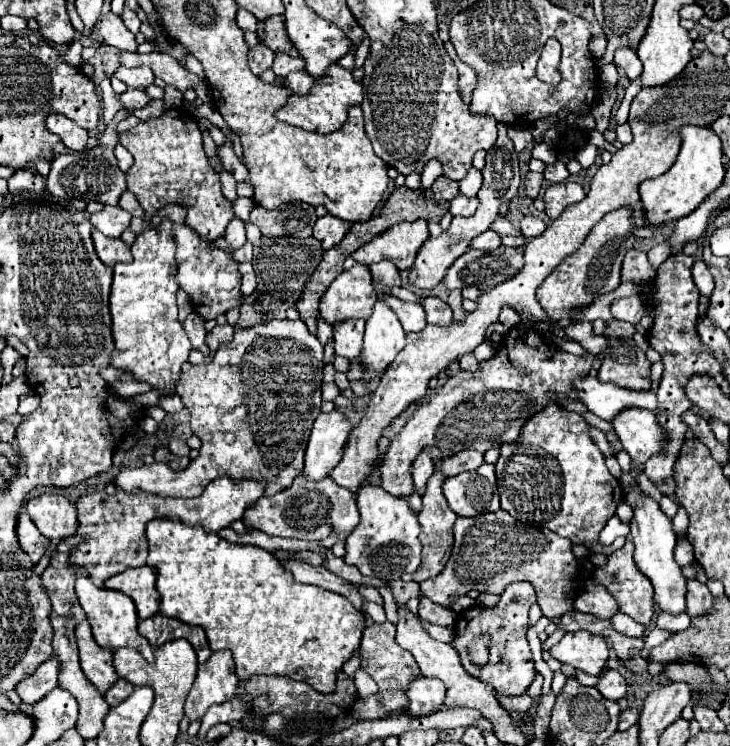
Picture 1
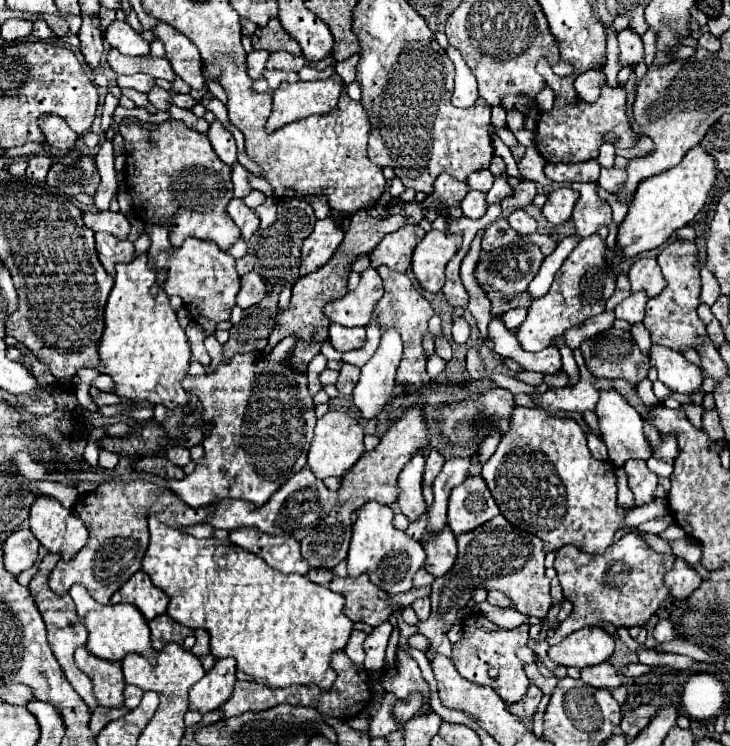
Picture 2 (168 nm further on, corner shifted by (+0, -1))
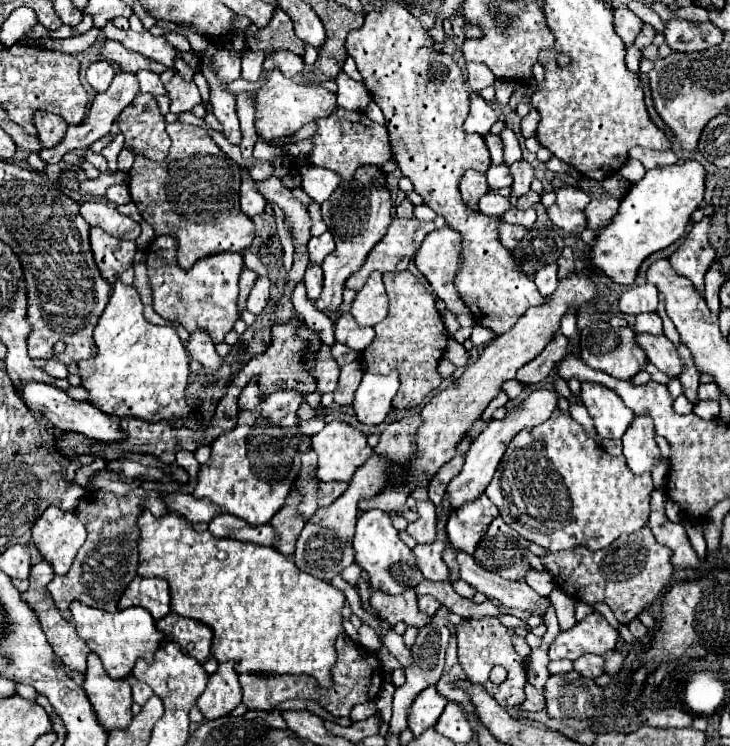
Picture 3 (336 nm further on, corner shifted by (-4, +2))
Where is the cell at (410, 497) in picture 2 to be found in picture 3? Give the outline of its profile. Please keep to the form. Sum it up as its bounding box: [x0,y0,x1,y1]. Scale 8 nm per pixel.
[407,500,437,542]

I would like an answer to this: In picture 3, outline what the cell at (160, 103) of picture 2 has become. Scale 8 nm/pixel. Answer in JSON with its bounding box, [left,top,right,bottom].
[165,76,201,114]

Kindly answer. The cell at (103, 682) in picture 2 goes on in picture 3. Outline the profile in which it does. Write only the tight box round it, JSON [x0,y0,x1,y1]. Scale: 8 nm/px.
[83,654,133,730]

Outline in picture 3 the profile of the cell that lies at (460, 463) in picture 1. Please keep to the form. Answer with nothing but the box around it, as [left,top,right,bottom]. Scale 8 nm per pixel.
[413,498,449,580]

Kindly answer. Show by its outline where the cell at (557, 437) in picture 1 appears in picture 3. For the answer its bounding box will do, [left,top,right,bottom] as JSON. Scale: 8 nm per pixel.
[485,410,655,552]

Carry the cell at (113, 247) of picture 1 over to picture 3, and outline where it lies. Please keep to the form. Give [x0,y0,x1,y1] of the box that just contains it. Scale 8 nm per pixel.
[91,228,137,284]

